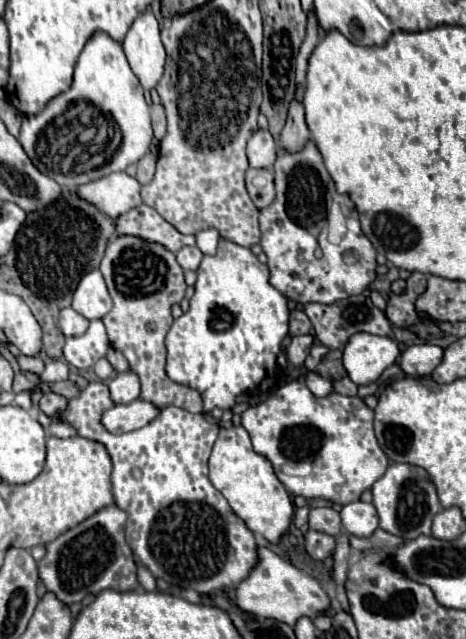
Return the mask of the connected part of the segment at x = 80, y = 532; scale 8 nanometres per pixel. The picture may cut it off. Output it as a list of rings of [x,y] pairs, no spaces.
[[[115,504],[99,510],[85,522],[67,530],[45,546],[47,554],[39,566],[39,578],[65,606],[83,602],[87,594],[101,590],[137,590],[137,562],[125,540],[125,514]]]

